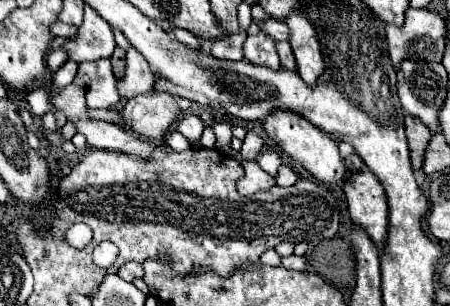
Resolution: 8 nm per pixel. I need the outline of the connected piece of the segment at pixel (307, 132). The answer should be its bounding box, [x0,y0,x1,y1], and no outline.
[264,111,346,185]

